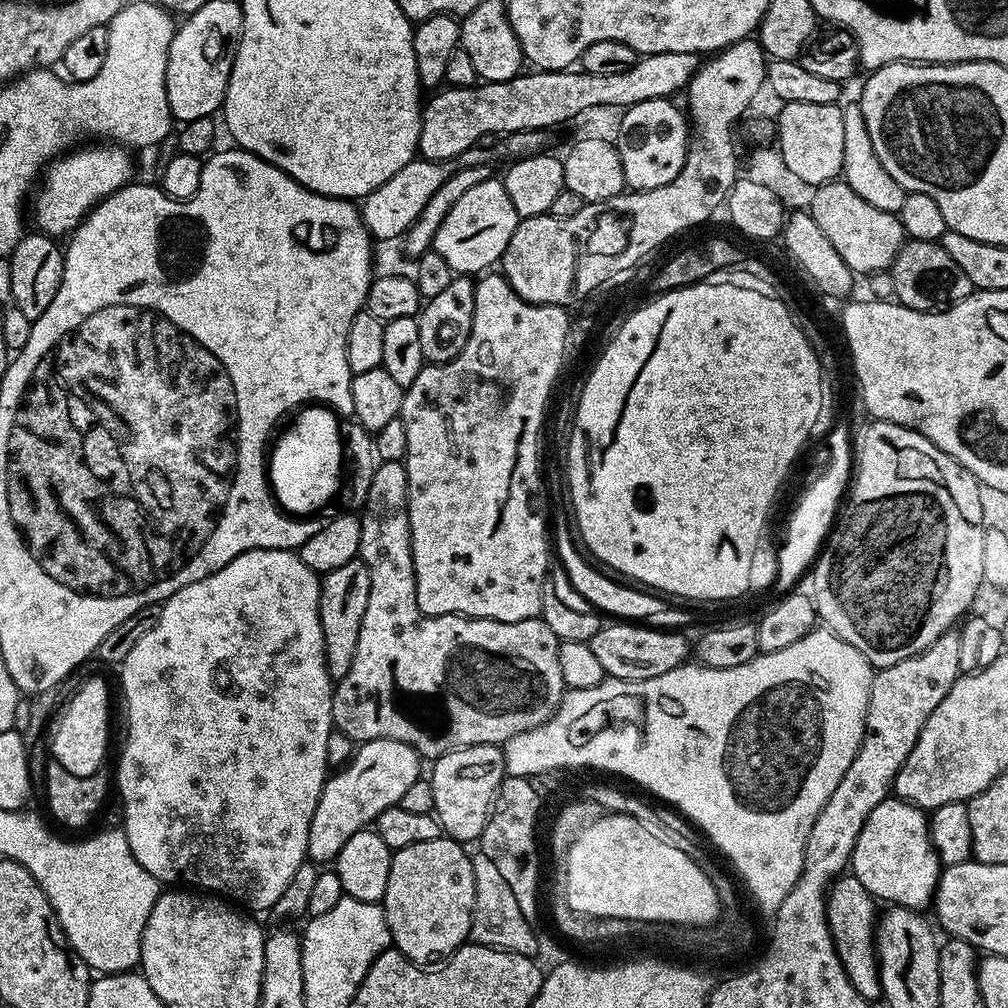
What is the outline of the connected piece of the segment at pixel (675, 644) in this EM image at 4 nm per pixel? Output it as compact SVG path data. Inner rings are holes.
M612 622L605 623L594 634L594 638L588 641L590 650L598 657L598 663L602 665L605 677L614 680L645 680L646 678L658 678L658 674L666 674L666 670L674 670L680 664L685 663L690 656L690 640L680 632L663 632L660 628L643 628L640 622Z

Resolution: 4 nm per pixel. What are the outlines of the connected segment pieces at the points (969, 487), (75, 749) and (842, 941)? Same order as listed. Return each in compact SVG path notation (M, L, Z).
M873 419L871 423L872 425L865 430L864 436L855 437L854 475L851 477L850 487L847 489L846 499L842 504L842 511L811 565L812 592L810 591L810 599L816 608L817 617L823 621L828 631L835 632L850 646L857 648L873 669L879 670L886 666L894 666L894 662L902 662L906 658L924 652L931 644L938 642L938 638L943 632L949 631L955 625L952 623L956 619L959 621L973 607L975 595L978 594L980 584L984 582L982 548L985 529L981 499L978 498L979 483L974 478L974 474L970 474L970 470L966 470L958 461L950 458L950 454L938 450L938 446L934 446L934 442L930 442L922 434L918 434L906 426L878 419Z
M88 680L72 696L72 701L64 708L56 729L52 732L52 757L57 764L61 764L70 774L92 776L105 766L104 755L108 752L108 684L104 680Z
M851 874L841 875L832 881L828 890L828 929L836 947L838 958L846 970L846 978L858 990L861 998L869 1002L879 1001L880 965L876 955L874 937L878 932L878 901L876 897Z

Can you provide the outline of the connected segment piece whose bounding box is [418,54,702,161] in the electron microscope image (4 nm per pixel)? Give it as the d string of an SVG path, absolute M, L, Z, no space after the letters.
M650 54L640 56L630 70L622 74L590 74L583 70L565 70L562 72L545 72L528 70L510 78L506 82L477 83L470 88L445 87L437 91L432 101L425 103L420 118L420 143L418 152L425 160L452 160L468 148L477 147L483 136L499 138L510 132L540 132L544 128L556 128L591 108L632 108L638 102L650 102L675 97L675 92L683 93L692 77L702 67L701 57L697 54Z

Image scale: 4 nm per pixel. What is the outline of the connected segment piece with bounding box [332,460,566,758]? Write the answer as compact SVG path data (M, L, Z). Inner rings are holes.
M401 461L377 463L373 481L370 482L369 496L366 498L360 521L359 559L370 570L370 602L366 602L366 614L362 618L362 630L358 630L358 650L354 650L354 663L346 670L346 678L342 678L332 693L332 722L335 731L341 732L353 742L366 740L397 740L406 742L415 752L424 758L444 756L466 746L479 744L503 745L504 741L523 736L526 730L534 730L539 724L545 724L558 710L564 700L566 691L562 682L562 670L558 667L558 650L561 641L556 639L550 626L537 618L522 622L498 622L497 620L477 620L474 616L424 616L418 610L416 601L416 575L414 574L414 558L412 557L412 535L410 534L410 518L408 517L408 479Z

